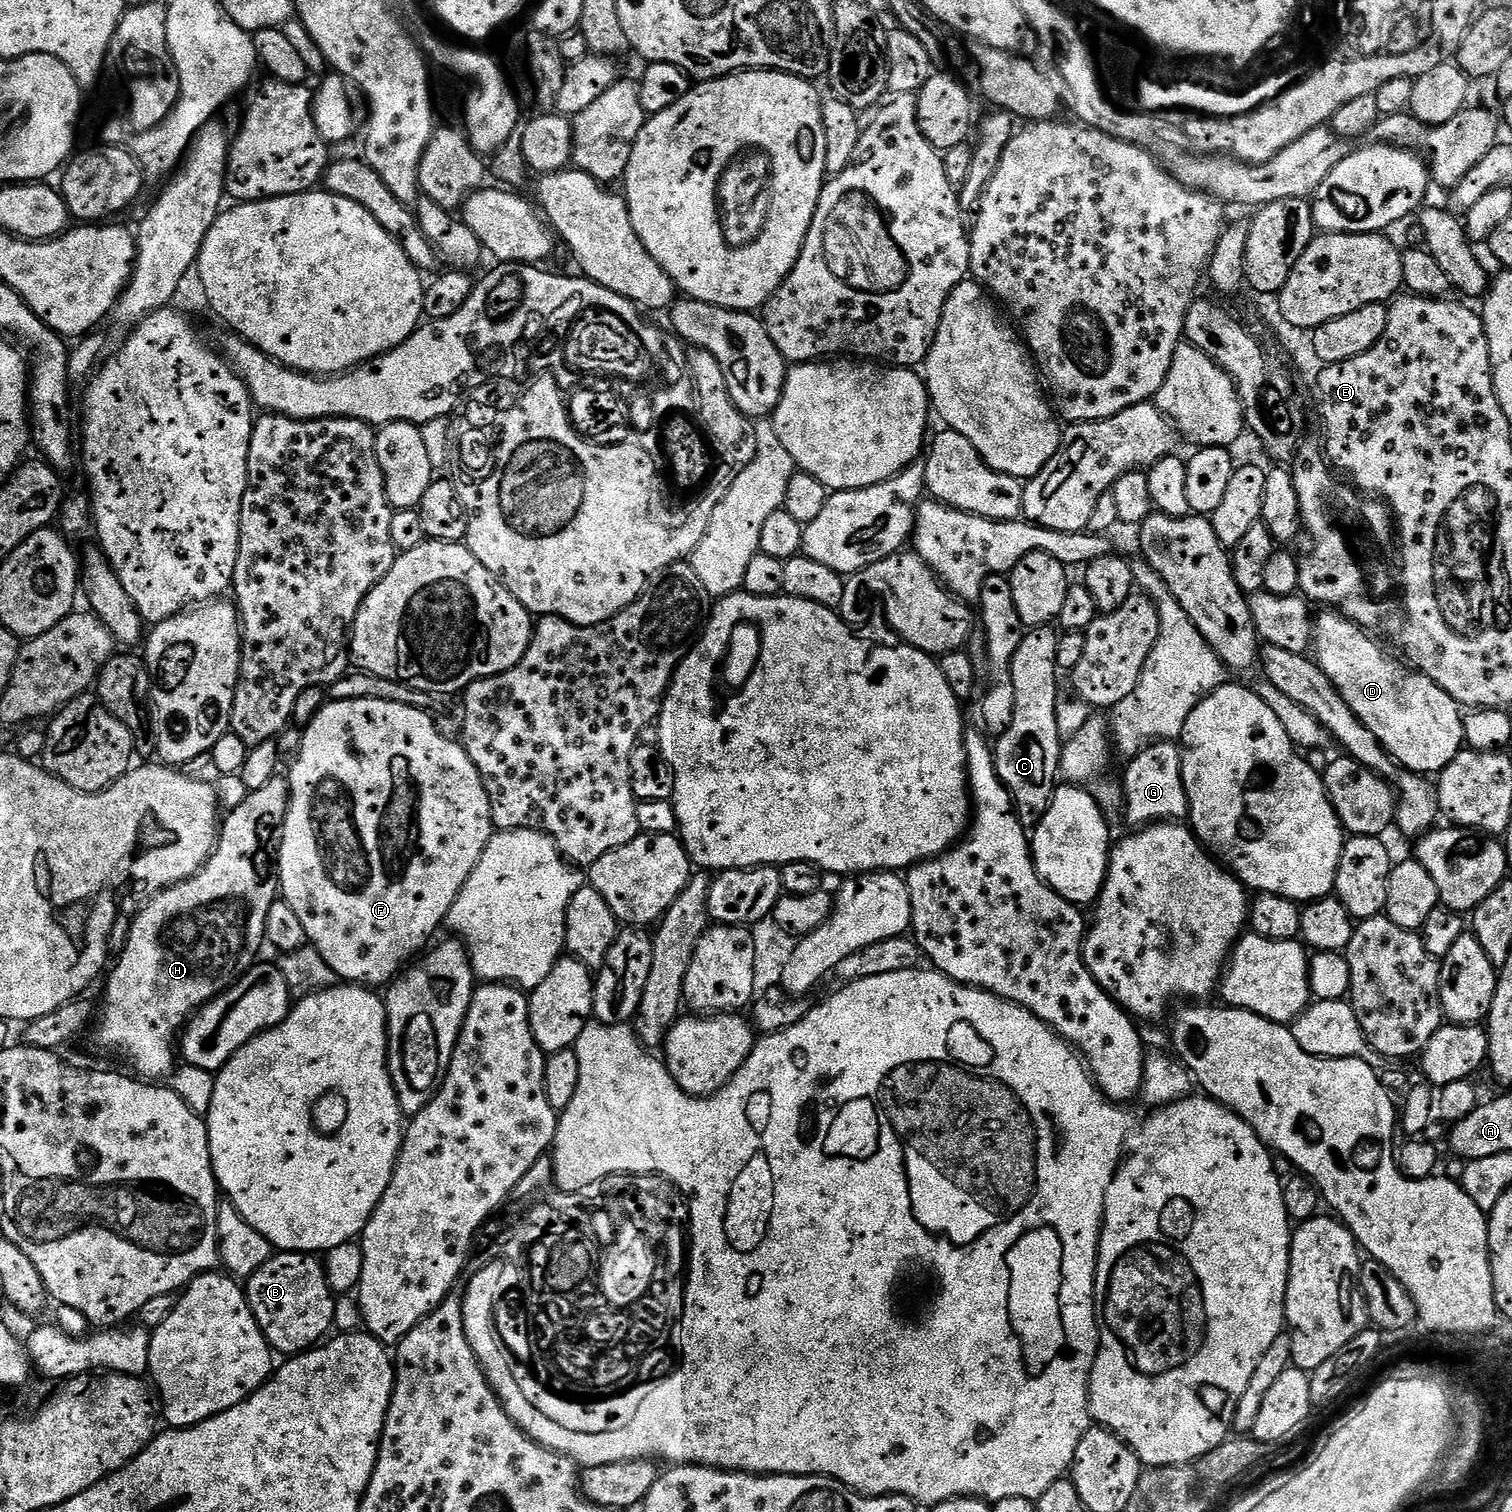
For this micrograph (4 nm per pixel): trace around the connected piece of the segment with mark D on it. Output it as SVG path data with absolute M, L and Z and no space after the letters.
M1324 610L1321 611L1321 616L1317 615L1314 620L1314 648L1317 648L1317 652L1314 653L1314 659L1317 664L1320 665L1320 668L1324 673L1326 674L1326 678L1330 678L1330 682L1334 682L1334 686L1338 690L1338 694L1342 694L1342 698L1346 702L1346 706L1350 706L1350 710L1352 713L1359 718L1359 720L1370 730L1370 734L1374 734L1374 738L1378 738L1378 742L1385 748L1386 751L1388 751L1389 756L1392 757L1393 760L1396 761L1397 764L1400 765L1401 768L1408 769L1409 772L1418 772L1421 774L1438 774L1447 766L1448 763L1450 763L1458 753L1465 747L1466 741L1464 738L1464 716L1462 715L1462 708L1461 705L1457 704L1456 700L1454 698L1450 698L1450 694L1446 694L1446 690L1442 690L1440 687L1437 686L1437 684L1434 683L1433 680L1430 679L1428 676L1424 676L1418 671L1413 670L1407 663L1401 662L1399 659L1398 661L1395 660L1392 656L1387 656L1386 653L1383 652L1382 649L1379 648L1378 645L1375 644L1374 641L1371 640L1369 633L1365 631L1365 629L1361 628L1360 625L1353 622L1353 620L1347 620L1345 616L1341 616L1339 612L1335 610Z

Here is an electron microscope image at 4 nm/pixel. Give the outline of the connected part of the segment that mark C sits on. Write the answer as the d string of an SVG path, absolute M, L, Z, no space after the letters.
M1041 626L1025 631L1022 638L1022 644L1018 647L1017 653L1014 654L1012 660L1012 680L1014 684L1014 706L1016 707L1013 714L1013 721L1010 722L1009 729L1002 733L994 744L994 755L996 758L996 775L999 776L1000 781L1008 788L1008 793L1012 796L1012 803L1016 805L1016 813L1019 814L1021 822L1025 829L1035 829L1036 825L1040 823L1042 817L1048 812L1049 806L1052 805L1052 795L1056 793L1058 781L1061 779L1060 774L1060 752L1062 741L1058 732L1058 714L1056 713L1056 702L1062 696L1062 692L1056 689L1056 675L1058 669L1056 666L1056 651L1058 650L1058 632L1055 627Z

